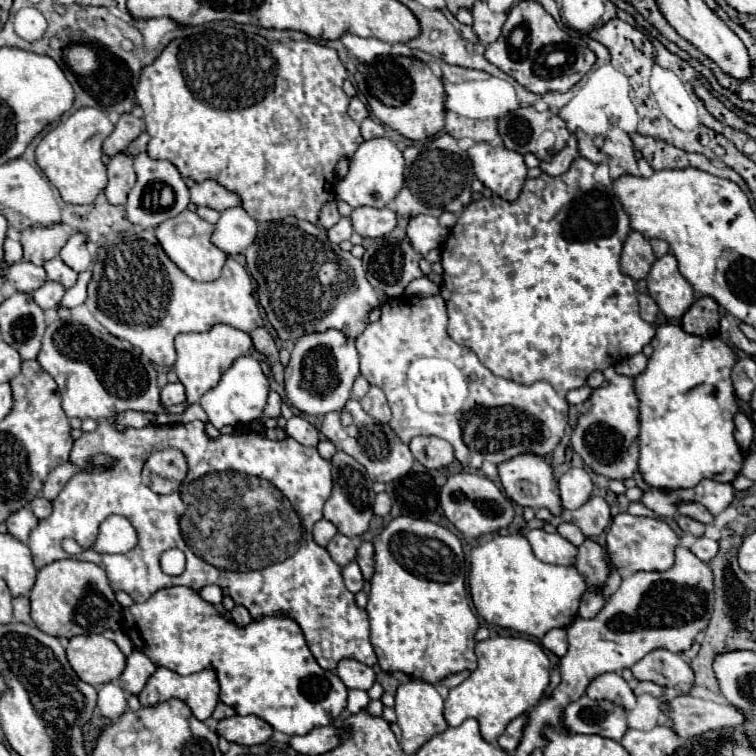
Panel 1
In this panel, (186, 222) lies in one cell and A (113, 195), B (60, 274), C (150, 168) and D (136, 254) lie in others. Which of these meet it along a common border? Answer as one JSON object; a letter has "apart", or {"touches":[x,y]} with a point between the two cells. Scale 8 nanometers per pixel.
{"A":"apart","B":"apart","C":{"touches":[170,217]},"D":{"touches":[180,268]}}

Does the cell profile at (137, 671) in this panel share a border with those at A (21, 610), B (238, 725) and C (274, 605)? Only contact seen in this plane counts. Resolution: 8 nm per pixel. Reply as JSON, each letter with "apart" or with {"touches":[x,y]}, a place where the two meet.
{"A":"apart","B":"apart","C":"apart"}

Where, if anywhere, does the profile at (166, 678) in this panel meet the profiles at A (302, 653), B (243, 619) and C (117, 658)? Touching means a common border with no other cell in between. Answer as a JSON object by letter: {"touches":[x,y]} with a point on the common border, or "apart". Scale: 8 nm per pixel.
{"A":{"touches":[196,672]},"B":"apart","C":"apart"}

